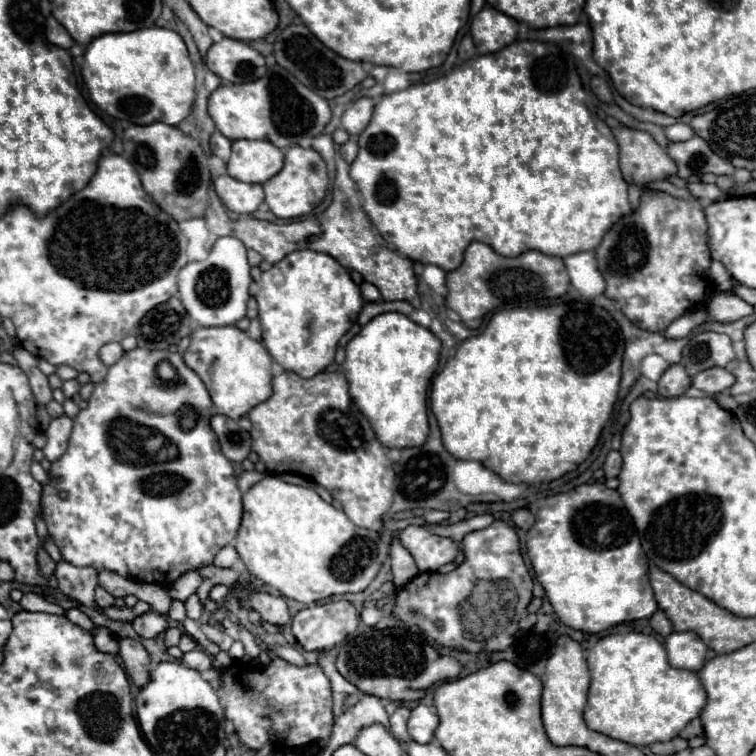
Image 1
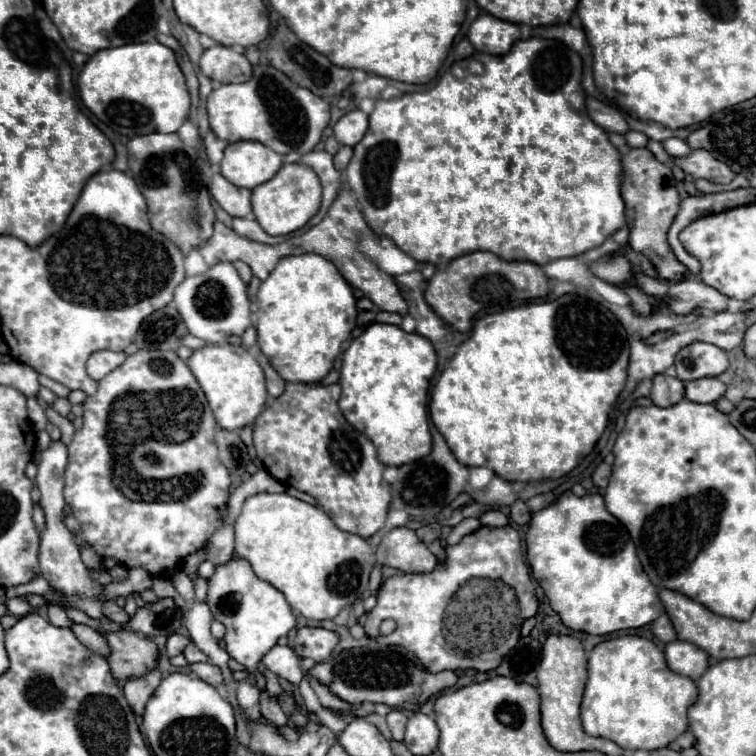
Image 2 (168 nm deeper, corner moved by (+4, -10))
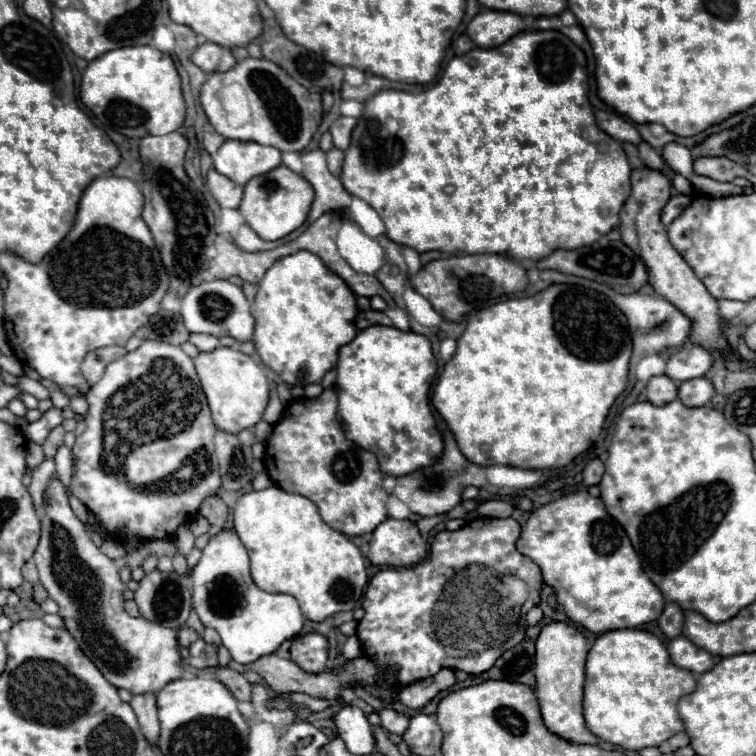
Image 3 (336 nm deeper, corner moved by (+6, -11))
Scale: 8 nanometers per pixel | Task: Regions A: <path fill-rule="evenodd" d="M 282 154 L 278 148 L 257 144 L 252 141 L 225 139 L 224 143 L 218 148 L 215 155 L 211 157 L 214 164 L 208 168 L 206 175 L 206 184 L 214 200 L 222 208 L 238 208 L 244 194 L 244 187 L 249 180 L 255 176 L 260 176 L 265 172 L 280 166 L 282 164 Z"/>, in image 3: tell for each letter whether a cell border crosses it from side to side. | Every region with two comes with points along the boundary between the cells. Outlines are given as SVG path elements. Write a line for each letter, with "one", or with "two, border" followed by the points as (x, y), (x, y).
A: two, border (210, 167), (226, 176), (242, 185)

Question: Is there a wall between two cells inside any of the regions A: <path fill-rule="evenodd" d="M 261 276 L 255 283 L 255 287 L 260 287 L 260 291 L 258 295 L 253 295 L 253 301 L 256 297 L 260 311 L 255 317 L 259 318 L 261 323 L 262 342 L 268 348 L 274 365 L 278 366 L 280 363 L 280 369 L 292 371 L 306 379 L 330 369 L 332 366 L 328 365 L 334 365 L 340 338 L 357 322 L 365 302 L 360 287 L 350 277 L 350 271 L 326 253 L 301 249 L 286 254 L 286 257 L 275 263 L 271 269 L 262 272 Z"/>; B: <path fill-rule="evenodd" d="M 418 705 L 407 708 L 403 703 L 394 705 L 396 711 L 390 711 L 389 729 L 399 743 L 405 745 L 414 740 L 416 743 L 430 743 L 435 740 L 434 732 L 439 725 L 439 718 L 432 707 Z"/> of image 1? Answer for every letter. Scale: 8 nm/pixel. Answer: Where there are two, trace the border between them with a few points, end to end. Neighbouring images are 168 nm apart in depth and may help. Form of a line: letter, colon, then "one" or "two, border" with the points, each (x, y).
A: one
B: two, border (411, 708), (406, 723), (406, 730), (411, 739)

